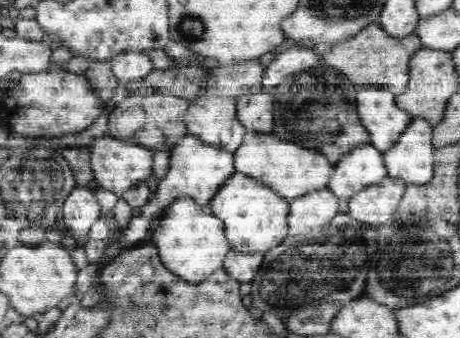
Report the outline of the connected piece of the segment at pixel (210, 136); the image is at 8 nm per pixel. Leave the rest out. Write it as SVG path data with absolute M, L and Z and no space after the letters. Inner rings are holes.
M231 96L195 98L183 118L187 133L197 136L201 142L234 153L248 133L237 117L236 101Z

